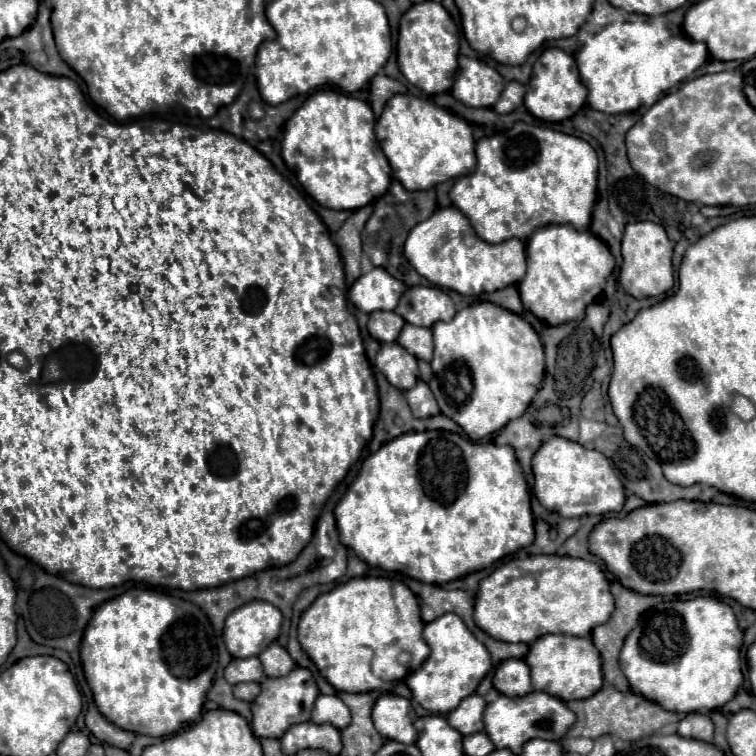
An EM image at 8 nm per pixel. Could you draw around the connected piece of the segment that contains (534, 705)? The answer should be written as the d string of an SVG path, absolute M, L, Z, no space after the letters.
M531 691L529 695L523 697L499 695L497 701L487 705L483 713L483 723L485 733L489 735L489 739L497 749L511 749L515 755L519 755L523 751L523 745L531 739L559 741L575 725L575 713L559 697L541 691Z

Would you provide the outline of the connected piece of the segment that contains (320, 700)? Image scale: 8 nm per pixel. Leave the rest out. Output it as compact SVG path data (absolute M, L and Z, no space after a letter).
M319 695L311 713L311 721L331 723L337 729L343 729L347 727L347 723L351 723L351 713L337 695Z

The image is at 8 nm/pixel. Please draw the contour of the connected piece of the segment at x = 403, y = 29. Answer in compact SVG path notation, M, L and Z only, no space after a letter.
M423 1L413 5L399 23L397 41L397 61L401 73L409 83L423 89L427 95L437 95L451 89L451 79L455 79L459 55L459 29L451 19L449 11L435 1Z

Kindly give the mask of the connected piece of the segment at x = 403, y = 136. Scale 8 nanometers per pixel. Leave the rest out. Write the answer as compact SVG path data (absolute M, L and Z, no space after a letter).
M403 93L393 95L387 101L381 117L377 119L375 135L381 143L385 157L389 159L389 165L393 169L393 177L399 179L401 185L407 187L407 191L431 189L437 183L443 183L443 181L459 177L459 175L467 175L467 171L475 169L475 139L471 133L471 125L465 119L461 119L455 113L435 105L429 99L403 95Z

